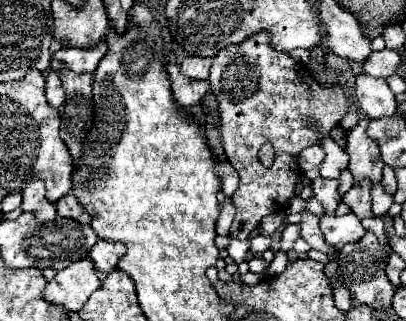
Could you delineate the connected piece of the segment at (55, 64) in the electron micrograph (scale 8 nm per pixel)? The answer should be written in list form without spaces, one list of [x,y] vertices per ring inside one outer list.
[[[106,38],[98,48],[60,48],[54,52],[52,58],[52,70],[60,72],[62,64],[66,64],[70,70],[82,74],[82,72],[94,72],[102,56],[108,52]]]

